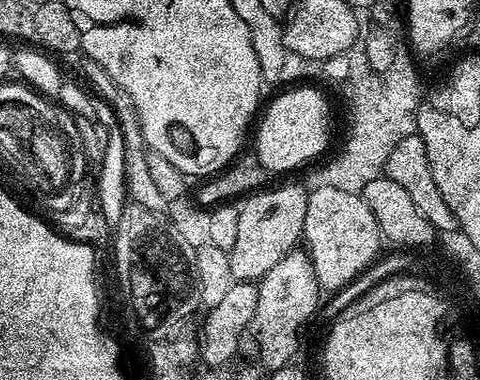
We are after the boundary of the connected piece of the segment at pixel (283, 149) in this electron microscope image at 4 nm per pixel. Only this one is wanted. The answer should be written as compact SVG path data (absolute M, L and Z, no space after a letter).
M287 89L277 94L268 105L266 102L254 133L255 158L264 165L268 174L287 173L326 151L327 140L331 137L331 109L315 89Z

